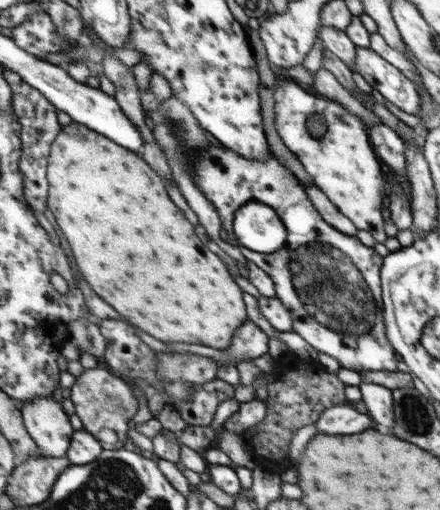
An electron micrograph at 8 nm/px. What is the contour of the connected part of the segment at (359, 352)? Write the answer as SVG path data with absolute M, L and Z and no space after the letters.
M209 146L205 150L197 150L197 152L191 152L193 158L191 158L191 171L193 171L195 182L198 183L198 186L206 194L206 197L210 199L215 205L215 209L219 211L219 214L222 217L222 222L227 229L227 234L230 235L230 241L234 243L235 246L241 246L238 242L238 238L233 230L233 218L234 213L249 204L250 202L261 202L261 204L267 204L271 206L275 212L279 215L279 218L283 221L285 225L287 236L285 245L277 249L274 253L256 253L255 251L249 250L248 248L242 247L241 254L244 256L245 260L249 259L251 262L255 263L261 270L266 271L268 275L273 279L274 286L277 288L276 297L280 299L283 303L283 306L287 307L287 310L290 311L290 314L293 316L294 320L294 330L293 332L299 334L303 340L305 340L310 346L313 346L314 350L319 351L320 353L325 353L333 357L343 368L349 368L349 370L355 370L357 373L360 372L359 368L366 370L372 370L372 372L380 372L380 370L388 370L388 372L394 372L397 370L397 365L401 361L399 355L393 349L393 346L389 343L385 333L385 322L383 319L381 303L378 303L377 300L381 300L381 282L379 280L379 268L381 268L381 256L375 252L373 247L367 248L363 246L355 235L351 236L343 233L338 228L331 226L321 215L321 212L314 206L313 200L306 192L306 188L301 184L301 182L295 177L295 175L289 170L285 165L283 165L279 159L271 154L269 158L265 161L257 162L257 160L250 160L243 158L241 154L237 154L235 150L229 150L225 146Z

